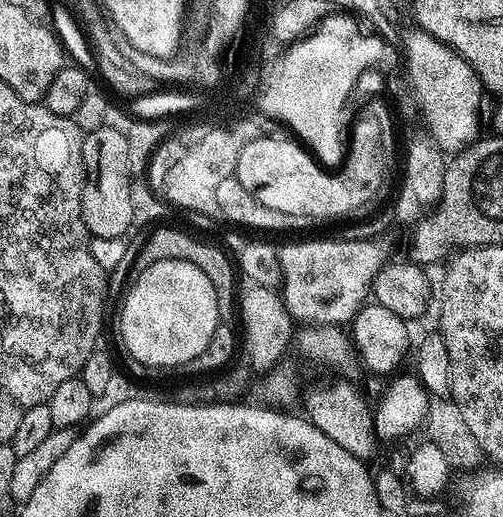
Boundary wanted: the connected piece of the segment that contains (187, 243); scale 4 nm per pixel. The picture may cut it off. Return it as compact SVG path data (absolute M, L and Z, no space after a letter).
M167 223L156 226L153 232L142 245L141 249L134 254L132 263L133 267L130 271L130 276L136 278L146 269L151 269L156 262L167 260L181 260L193 264L197 269L202 269L207 277L211 278L212 284L216 289L217 304L219 305L219 315L221 323L232 326L239 317L237 308L237 288L235 289L235 277L237 278L237 271L229 258L228 252L222 246L211 245L205 241L201 241L191 234L177 229L175 227L167 226Z

